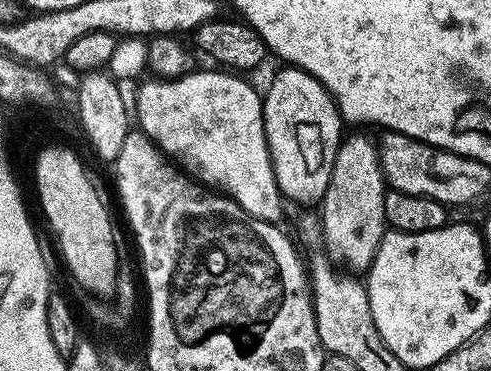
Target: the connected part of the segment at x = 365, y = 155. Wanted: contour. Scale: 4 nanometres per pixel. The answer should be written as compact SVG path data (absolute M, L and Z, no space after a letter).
M346 134L337 150L335 165L331 169L331 181L319 204L323 247L334 264L353 273L368 272L381 239L387 234L383 213L386 190L378 144L374 140L372 143L365 135Z

